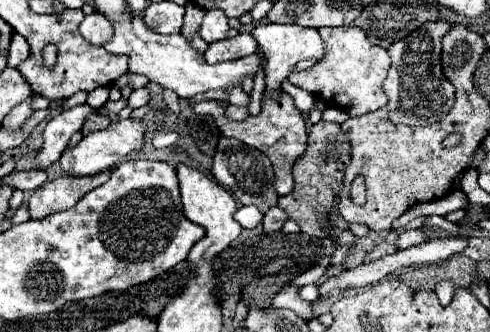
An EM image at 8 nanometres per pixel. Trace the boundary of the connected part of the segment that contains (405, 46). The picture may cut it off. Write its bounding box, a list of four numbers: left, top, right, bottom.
[384,19,454,125]

